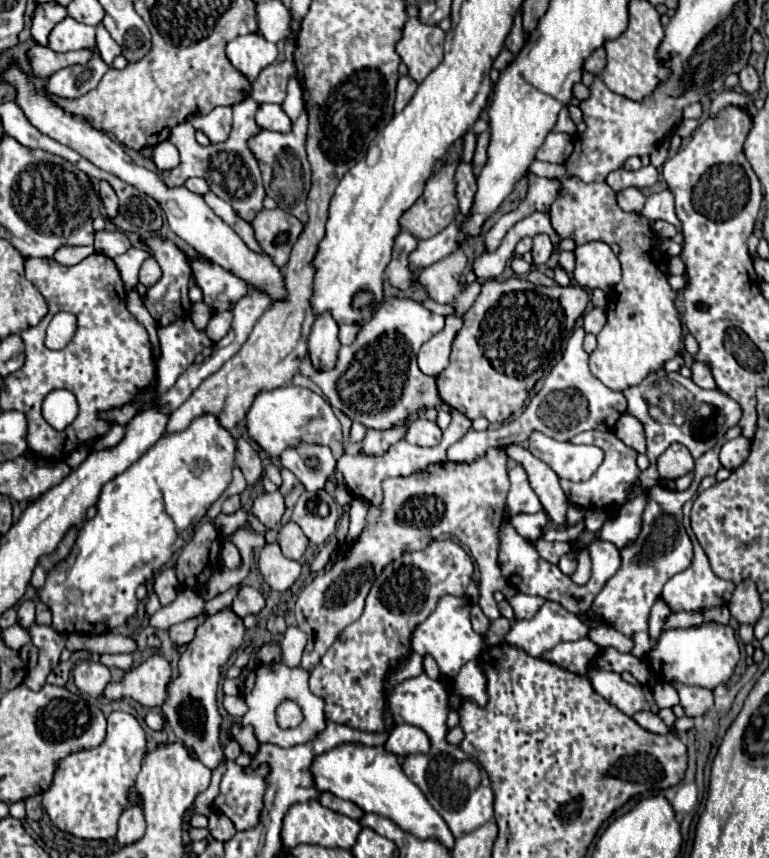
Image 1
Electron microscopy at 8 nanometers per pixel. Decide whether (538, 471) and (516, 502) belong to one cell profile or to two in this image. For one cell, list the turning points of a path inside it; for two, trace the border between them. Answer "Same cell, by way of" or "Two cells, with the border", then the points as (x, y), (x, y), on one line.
Two cells, with the border (513, 464), (519, 463), (525, 467), (531, 488), (533, 488), (535, 494), (537, 494), (538, 499), (542, 504), (542, 509)

